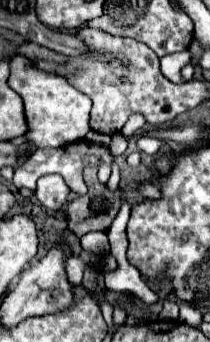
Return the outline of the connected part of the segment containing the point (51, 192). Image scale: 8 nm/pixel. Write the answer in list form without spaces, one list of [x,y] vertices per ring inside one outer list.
[[[49,174],[49,176],[41,176],[37,180],[37,190],[35,190],[39,202],[51,210],[61,210],[63,202],[67,200],[69,188],[65,184],[65,180],[57,174]]]

